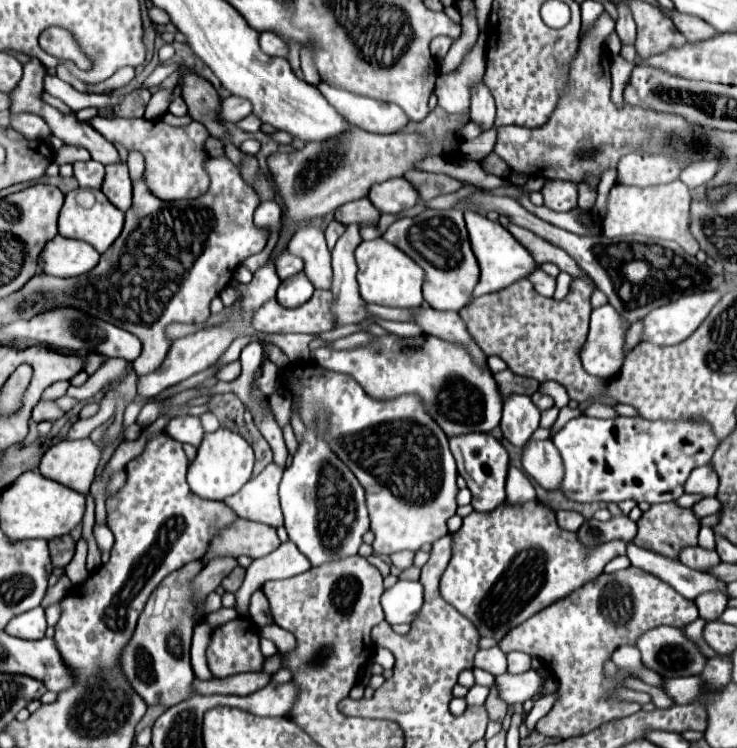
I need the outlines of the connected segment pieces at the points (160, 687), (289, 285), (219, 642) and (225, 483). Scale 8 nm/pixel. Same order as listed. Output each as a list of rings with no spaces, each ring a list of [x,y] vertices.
[[[201,561],[187,563],[185,567],[173,571],[159,583],[139,617],[133,637],[127,641],[119,655],[119,669],[123,677],[147,705],[173,707],[175,703],[181,703],[197,695],[195,673],[189,657],[191,635],[195,627],[193,609],[189,605],[189,585],[193,577],[199,573],[199,569],[203,569]]]
[[[299,273],[287,281],[281,281],[281,285],[277,289],[277,301],[283,307],[299,307],[311,299],[313,291],[315,291],[315,287],[307,279],[307,275]]]
[[[237,617],[211,633],[207,663],[215,677],[229,677],[245,671],[261,671],[265,657],[259,651],[257,627],[251,619]]]
[[[217,429],[215,433],[207,433],[197,449],[195,461],[189,465],[187,483],[189,489],[203,497],[213,501],[223,501],[229,495],[235,495],[251,477],[253,477],[253,465],[255,465],[255,453],[251,445],[239,435],[229,429]]]

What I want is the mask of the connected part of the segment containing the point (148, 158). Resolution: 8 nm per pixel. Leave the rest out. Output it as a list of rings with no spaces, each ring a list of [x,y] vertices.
[[[93,117],[89,123],[93,125],[93,129],[103,133],[111,143],[123,143],[127,149],[137,149],[145,155],[147,187],[159,199],[163,201],[195,199],[197,195],[203,195],[207,191],[209,177],[203,169],[207,153],[203,145],[209,133],[199,121],[191,121],[187,127],[169,127],[161,121],[149,121],[149,119]]]

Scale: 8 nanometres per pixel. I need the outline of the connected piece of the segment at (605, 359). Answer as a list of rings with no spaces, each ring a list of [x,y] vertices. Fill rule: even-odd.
[[[609,303],[593,309],[589,337],[581,351],[581,363],[589,375],[601,379],[617,375],[623,365],[625,331],[623,319]]]

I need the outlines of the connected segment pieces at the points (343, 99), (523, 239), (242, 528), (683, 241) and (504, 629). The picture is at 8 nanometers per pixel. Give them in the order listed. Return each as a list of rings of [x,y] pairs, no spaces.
[[[321,81],[317,89],[345,119],[369,133],[397,133],[409,123],[407,115],[395,103],[385,103],[345,89],[337,89],[325,81]]]
[[[513,223],[507,225],[507,231],[535,257],[535,261],[537,261],[539,265],[543,265],[543,263],[549,261],[549,263],[555,263],[561,271],[569,273],[571,277],[583,277],[583,275],[585,275],[585,273],[577,267],[577,263],[575,263],[563,249],[547,243],[543,237],[539,237],[539,235],[531,233],[531,231],[523,229],[523,227],[519,227],[519,225],[513,225]]]
[[[237,517],[229,527],[219,531],[219,535],[211,541],[207,555],[201,559],[203,563],[215,557],[265,557],[275,551],[281,544],[277,531],[273,527],[245,521]]]
[[[671,181],[655,187],[623,187],[613,185],[607,195],[607,215],[603,217],[601,231],[605,237],[621,235],[645,235],[651,239],[667,239],[679,243],[689,255],[699,251],[699,243],[691,235],[691,195],[685,183]]]
[[[529,501],[523,505],[503,503],[491,513],[473,511],[463,519],[463,527],[453,539],[453,557],[441,577],[441,597],[453,605],[463,617],[467,617],[481,637],[501,641],[511,629],[549,607],[551,603],[575,593],[585,583],[603,573],[603,567],[617,555],[625,555],[625,541],[607,541],[599,547],[585,547],[579,543],[577,533],[563,531],[549,507],[541,501]]]

